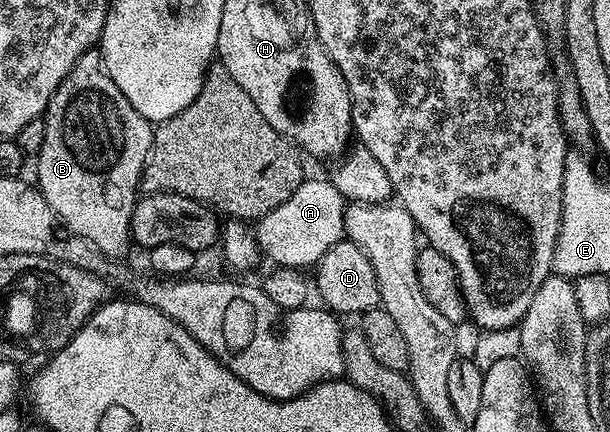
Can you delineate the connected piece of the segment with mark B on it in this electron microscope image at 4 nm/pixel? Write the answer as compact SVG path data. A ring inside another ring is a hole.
M98 49L85 51L72 65L68 77L56 89L50 104L46 106L46 132L44 145L36 157L38 163L38 179L36 186L48 205L54 210L55 216L72 233L80 233L100 249L109 259L122 257L132 247L130 222L132 209L140 198L142 170L146 160L150 158L150 141L152 124L145 119L116 89L116 81L108 77L106 66L102 60L102 52Z

